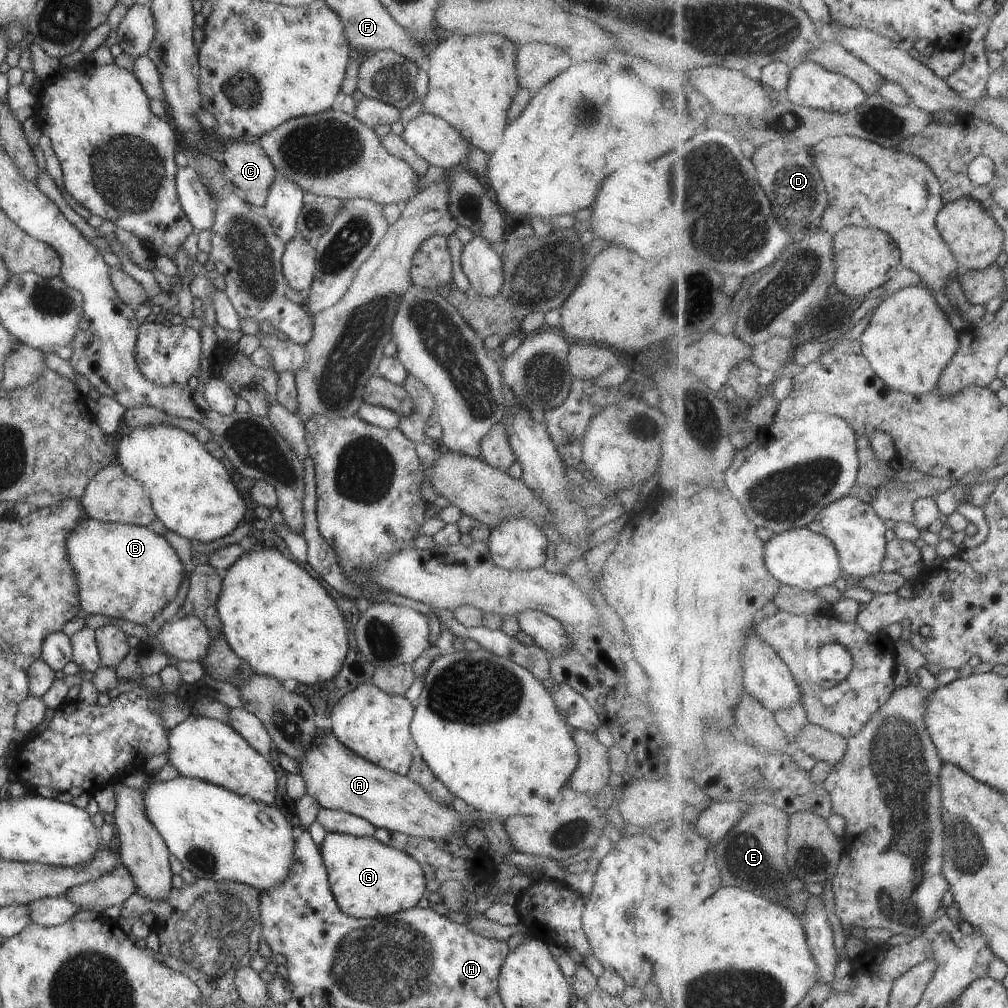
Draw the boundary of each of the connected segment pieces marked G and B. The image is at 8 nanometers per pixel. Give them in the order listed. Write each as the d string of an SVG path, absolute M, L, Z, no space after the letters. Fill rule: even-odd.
M326 833L318 846L339 910L350 917L373 918L412 907L423 894L426 878L421 866L408 854L379 842L375 837Z
M85 517L68 532L65 548L66 559L74 576L78 603L87 615L103 614L133 624L148 624L155 612L159 612L174 598L177 583L186 574L175 550L162 536L153 533L150 527L108 523Z

